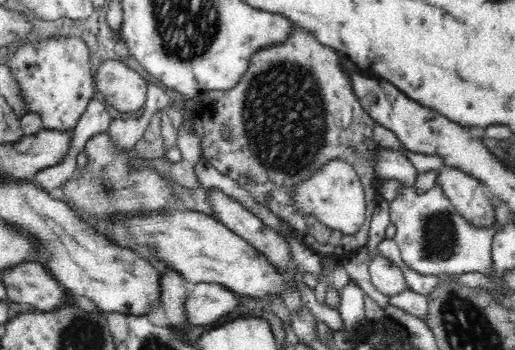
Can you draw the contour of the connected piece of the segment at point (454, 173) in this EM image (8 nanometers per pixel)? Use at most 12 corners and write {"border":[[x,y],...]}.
{"border":[[443,164],[436,184],[475,226],[495,219],[480,180]]}

